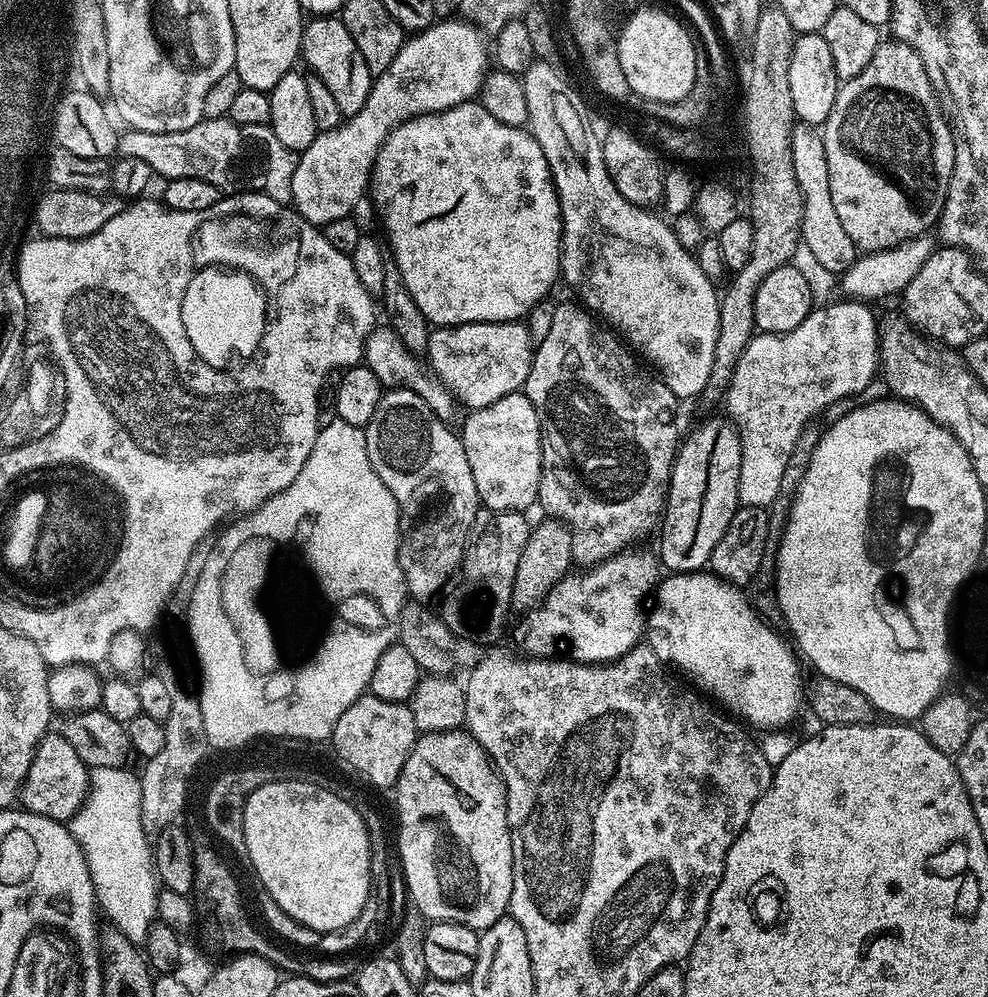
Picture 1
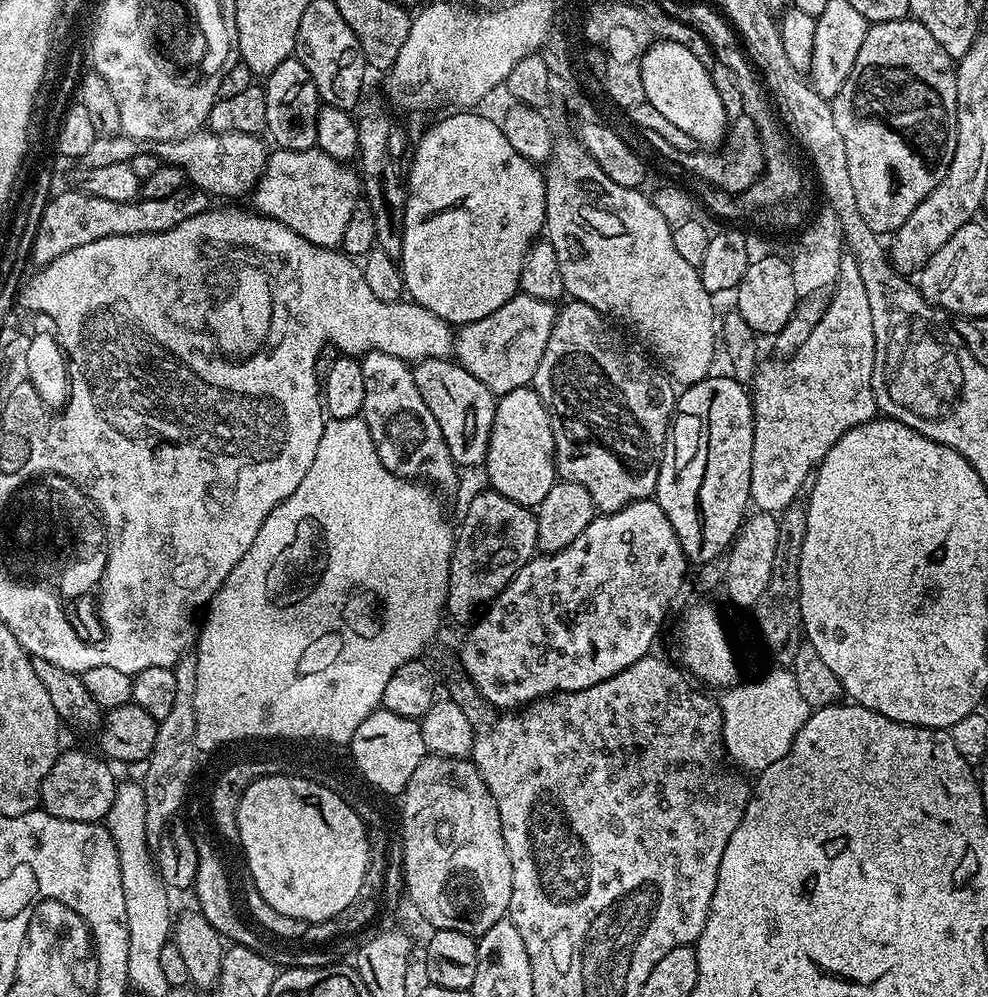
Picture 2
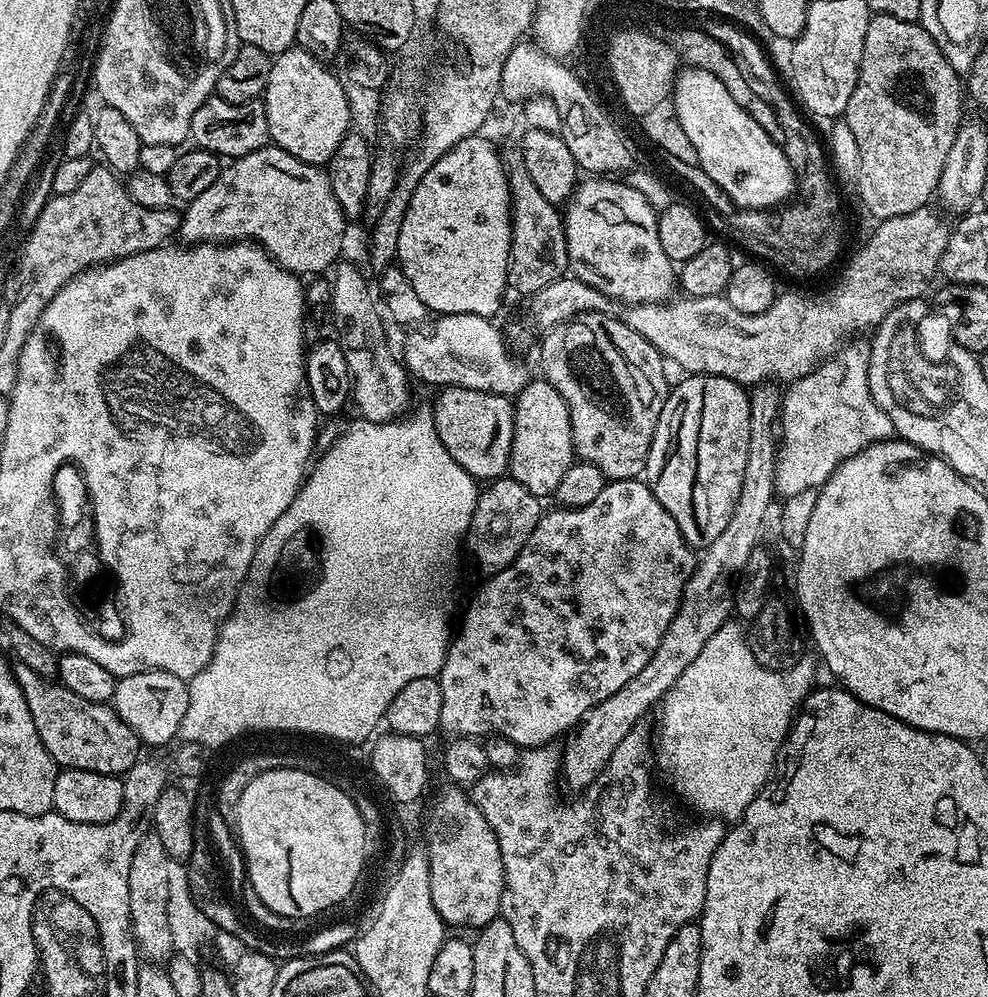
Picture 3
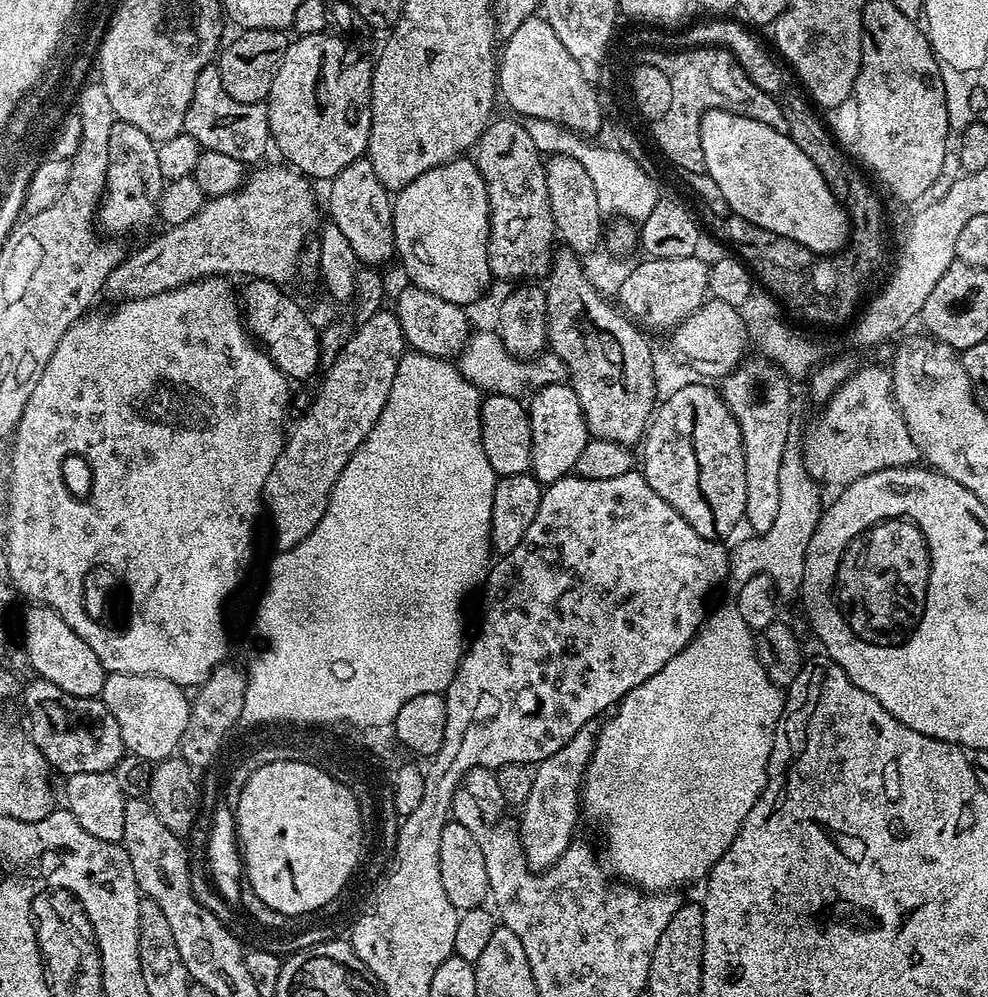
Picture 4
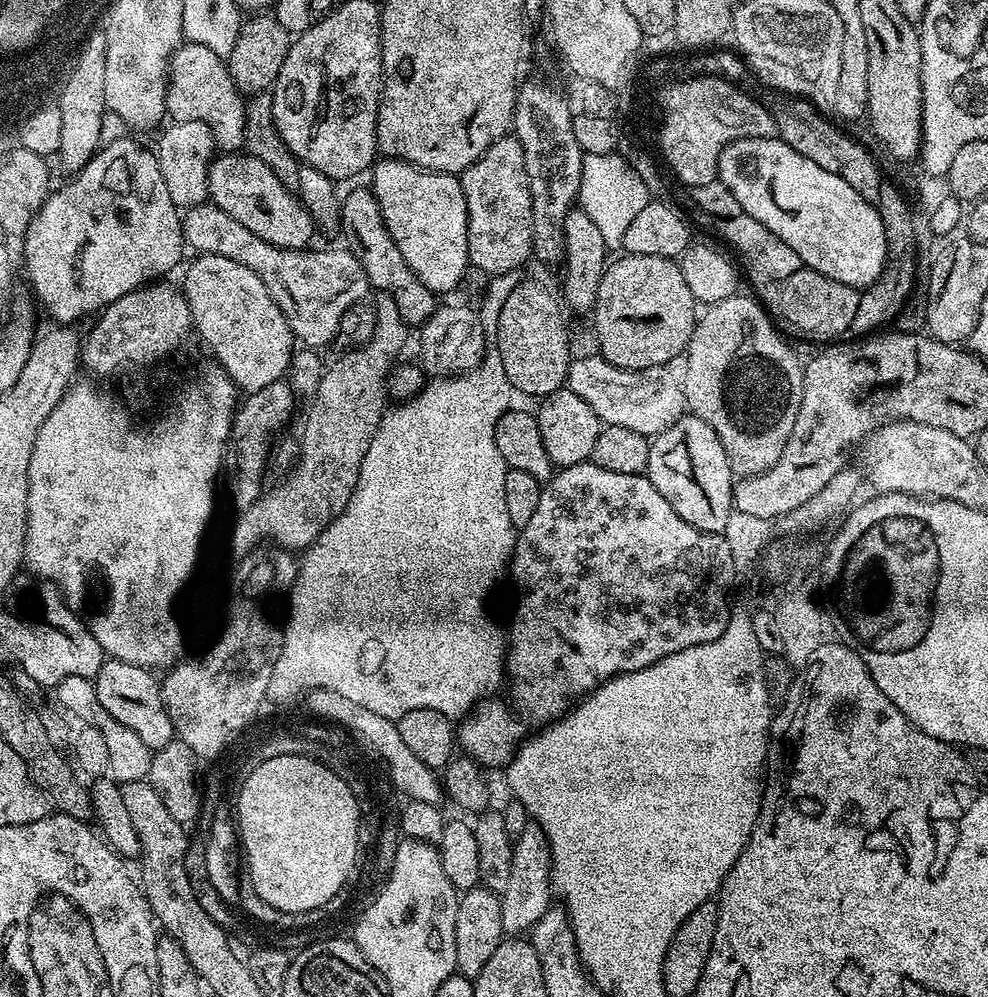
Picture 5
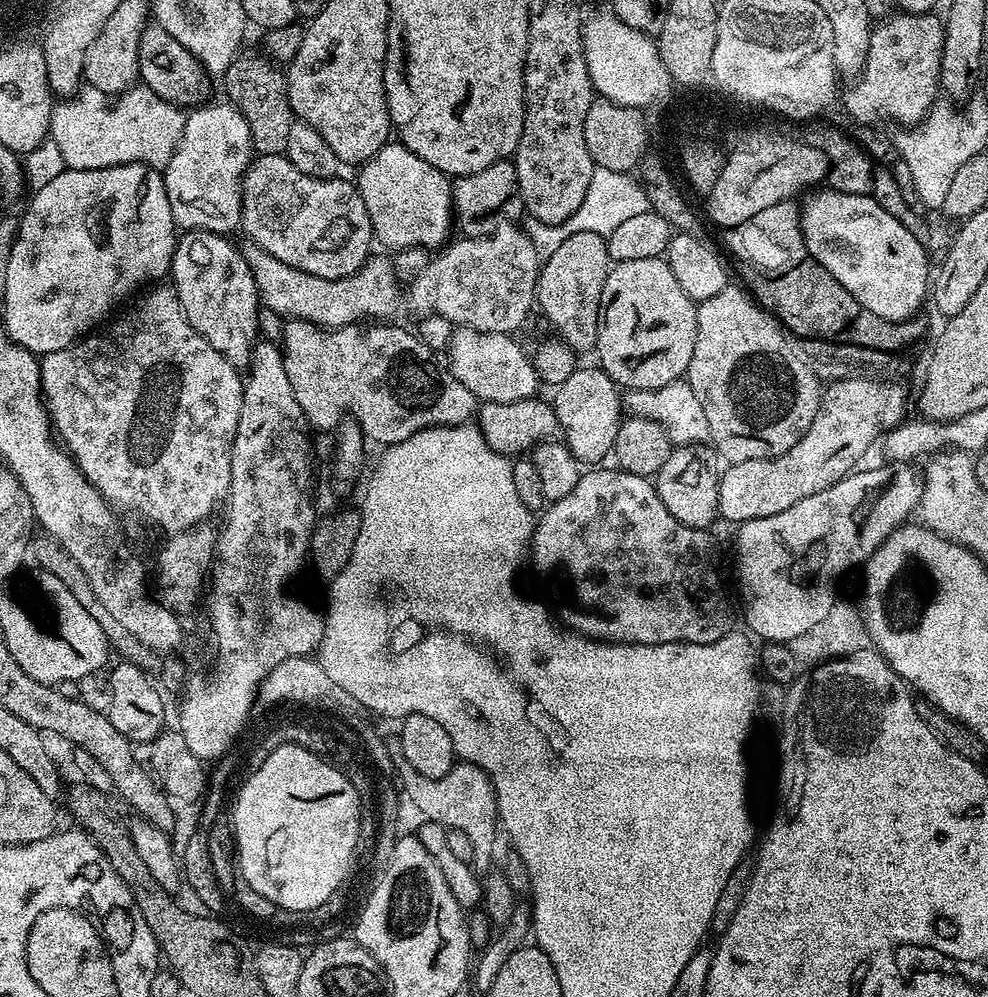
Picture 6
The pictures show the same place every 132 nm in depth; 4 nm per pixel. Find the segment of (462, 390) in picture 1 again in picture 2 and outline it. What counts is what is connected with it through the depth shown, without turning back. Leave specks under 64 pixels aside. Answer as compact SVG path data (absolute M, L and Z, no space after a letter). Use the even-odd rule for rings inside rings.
M523 294L514 295L510 302L506 302L506 306L498 306L494 314L469 324L459 325L454 336L455 359L497 397L506 395L510 390L529 387L542 362L542 354L546 354L546 342L550 342L550 330L556 321L557 311L557 305L547 300L530 298Z

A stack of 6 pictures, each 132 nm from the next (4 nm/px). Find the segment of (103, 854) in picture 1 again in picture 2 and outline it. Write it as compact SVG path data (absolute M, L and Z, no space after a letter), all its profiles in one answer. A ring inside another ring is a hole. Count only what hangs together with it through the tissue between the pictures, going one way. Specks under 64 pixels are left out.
M121 783L117 787L106 817L106 827L114 838L120 859L122 890L126 896L128 962L134 962L138 958L146 958L148 950L162 950L162 946L170 942L174 927L174 912L168 909L169 889L146 854L146 798L139 783Z

